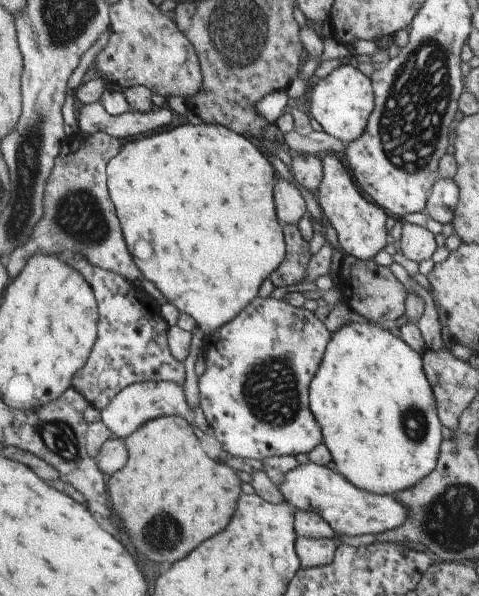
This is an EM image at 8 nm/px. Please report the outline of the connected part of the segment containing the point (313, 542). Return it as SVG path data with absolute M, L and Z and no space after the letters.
M299 537L296 547L302 567L320 567L331 564L335 560L338 548L337 542L332 539Z

